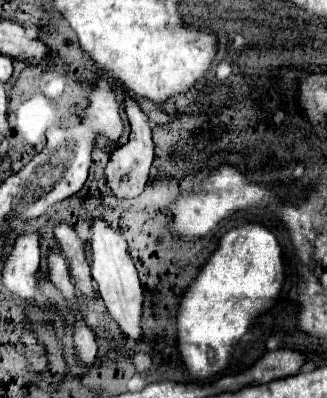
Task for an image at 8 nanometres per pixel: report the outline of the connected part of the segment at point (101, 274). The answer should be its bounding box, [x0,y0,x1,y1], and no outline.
[91,216,143,342]

